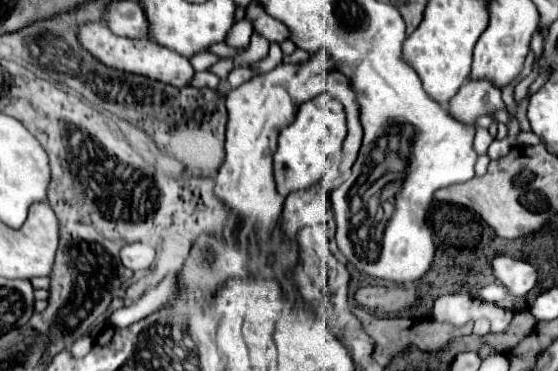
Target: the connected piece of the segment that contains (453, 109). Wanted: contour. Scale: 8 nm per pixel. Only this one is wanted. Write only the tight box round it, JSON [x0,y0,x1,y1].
[447,79,509,125]

